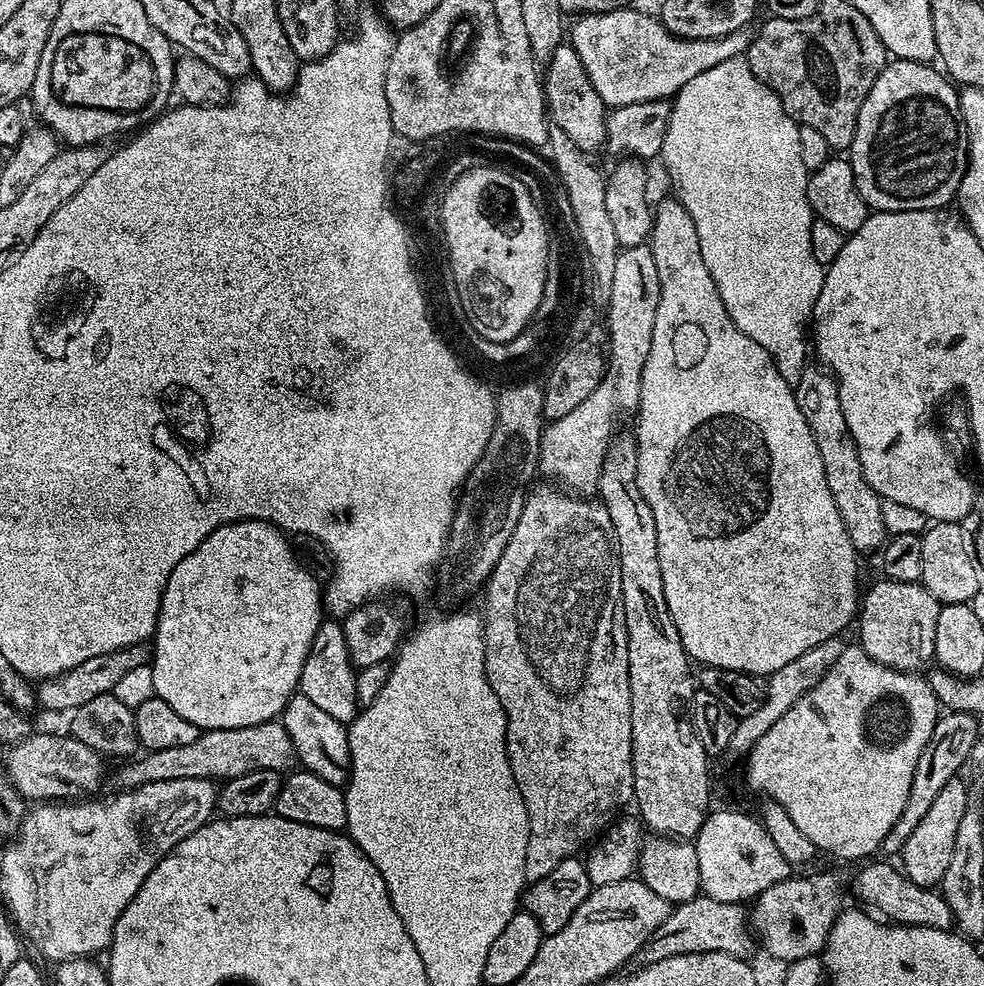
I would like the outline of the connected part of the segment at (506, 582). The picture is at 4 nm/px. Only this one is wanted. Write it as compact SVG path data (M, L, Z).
M556 488L529 491L522 506L522 514L518 518L518 526L514 526L514 534L510 534L510 542L506 542L506 550L502 550L502 558L498 558L494 570L488 575L488 593L484 596L484 608L482 607L486 678L494 694L498 694L498 702L502 702L502 710L506 714L506 746L510 770L528 811L528 849L524 871L524 879L528 882L550 874L550 870L554 870L558 862L573 859L579 853L576 851L580 847L583 849L593 838L599 837L613 823L615 812L627 800L629 803L633 799L628 635L622 606L622 574L614 526L610 522L610 514L599 499L581 498Z

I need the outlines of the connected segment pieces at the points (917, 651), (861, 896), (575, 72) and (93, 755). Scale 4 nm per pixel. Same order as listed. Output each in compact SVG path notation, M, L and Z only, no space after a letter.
M880 578L877 584L872 585L863 593L862 603L858 608L858 625L860 624L859 647L874 662L882 666L890 666L899 672L919 673L933 663L936 651L934 650L934 630L938 630L938 614L942 605L940 601L926 590L919 582L894 582L887 578Z
M872 860L864 865L856 874L856 880L850 890L862 902L881 910L881 915L884 915L891 923L904 925L920 925L923 928L934 929L949 929L952 923L952 911L945 902L944 896L941 896L939 891L926 887L920 887L914 882L910 882L908 876L904 875L897 867L896 869L886 860Z
M562 43L558 50L554 50L550 62L543 69L542 83L551 123L563 130L566 138L582 151L592 154L595 148L603 149L607 138L606 105L602 98L598 98L598 90L594 90L582 66L582 58L578 58L571 43Z
M37 731L11 745L7 752L2 766L17 792L28 802L72 802L77 798L88 798L99 793L96 791L104 780L105 757L70 734L51 736L48 732Z

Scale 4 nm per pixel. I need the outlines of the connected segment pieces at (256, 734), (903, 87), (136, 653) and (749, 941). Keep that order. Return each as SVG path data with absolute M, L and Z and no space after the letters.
M279 719L267 720L258 726L242 726L241 728L210 728L201 731L190 746L170 746L170 750L158 750L157 752L145 751L139 758L129 759L120 768L116 780L121 789L137 788L143 784L158 782L170 782L178 778L206 778L213 782L233 780L242 774L250 774L254 770L274 770L283 773L284 768L291 769L296 760L296 750L290 740L290 734L286 734L283 723Z
M889 59L884 65L882 74L870 86L870 94L866 94L866 102L862 102L862 110L858 110L858 126L854 130L854 142L850 149L850 159L854 178L858 186L858 194L867 202L869 209L878 212L905 212L906 210L926 210L927 208L943 209L957 199L960 183L964 177L964 171L968 169L968 131L964 115L960 109L960 92L957 85L939 67L931 63L919 64L913 60Z
M147 643L130 644L127 648L120 648L117 652L107 652L94 658L86 658L78 666L66 670L60 676L52 676L49 680L39 681L35 689L39 707L48 712L65 712L71 714L76 709L86 706L90 698L98 698L98 694L106 694L116 690L116 687L127 678L131 672L147 665L150 660L150 648Z
M698 895L695 896L690 902L686 902L685 904L678 904L673 907L672 913L666 918L666 922L662 926L658 926L658 930L654 930L654 934L644 943L643 948L640 949L638 953L638 960L641 965L645 964L653 964L654 962L662 962L662 958L666 958L667 956L677 956L678 954L702 954L703 952L725 952L726 954L730 954L731 956L739 956L741 958L747 957L749 954L748 951L751 950L753 944L754 948L754 936L750 931L750 920L746 915L746 908L743 903L731 904L730 902L720 902L715 901L714 898L710 898L706 895Z

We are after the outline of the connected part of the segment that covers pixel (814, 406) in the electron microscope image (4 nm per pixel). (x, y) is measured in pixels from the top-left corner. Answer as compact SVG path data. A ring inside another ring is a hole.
M804 367L802 378L798 378L794 385L798 410L802 410L802 418L806 418L810 434L814 434L814 442L818 442L818 454L822 454L822 466L826 470L826 486L830 486L830 494L834 494L834 502L838 506L838 514L842 514L850 542L857 553L879 553L889 539L886 526L882 523L882 500L870 482L866 482L850 426L846 426L846 414L842 414L835 376L823 367L812 367Z

